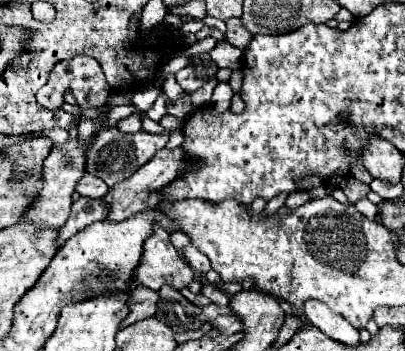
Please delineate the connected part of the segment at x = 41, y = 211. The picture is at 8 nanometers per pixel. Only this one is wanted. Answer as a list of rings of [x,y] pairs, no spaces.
[[[95,131],[91,137],[87,137],[85,141],[79,139],[67,139],[63,145],[53,145],[49,157],[43,163],[43,171],[45,171],[45,187],[41,189],[41,199],[37,199],[37,203],[33,203],[29,215],[25,215],[25,219],[35,221],[41,227],[63,227],[65,219],[69,217],[69,209],[73,203],[73,191],[75,185],[79,183],[81,175],[85,175],[85,161],[87,161],[87,151],[91,149],[95,137],[99,131]]]

